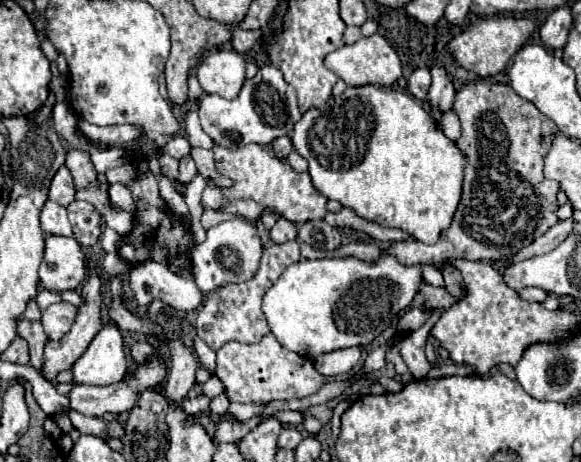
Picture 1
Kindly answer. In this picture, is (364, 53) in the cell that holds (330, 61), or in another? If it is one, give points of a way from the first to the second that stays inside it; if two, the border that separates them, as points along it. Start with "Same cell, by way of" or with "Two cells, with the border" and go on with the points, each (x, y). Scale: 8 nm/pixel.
Same cell, by way of (347, 53)

